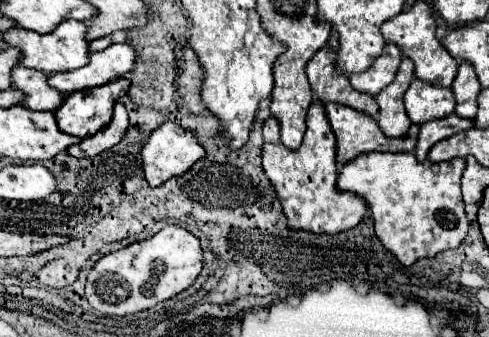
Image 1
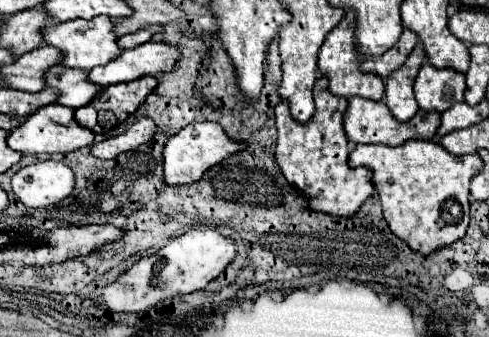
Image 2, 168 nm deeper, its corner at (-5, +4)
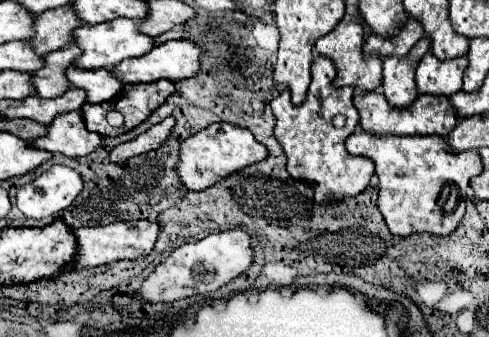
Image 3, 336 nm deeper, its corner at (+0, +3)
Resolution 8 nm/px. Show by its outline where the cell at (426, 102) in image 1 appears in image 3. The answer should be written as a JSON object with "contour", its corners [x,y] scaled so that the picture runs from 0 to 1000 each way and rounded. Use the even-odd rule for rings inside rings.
{"contour":[[[871,157],[851,199],[851,258],[855,282],[920,288],[945,264],[945,223],[957,193],[953,169],[896,181],[888,163]]]}

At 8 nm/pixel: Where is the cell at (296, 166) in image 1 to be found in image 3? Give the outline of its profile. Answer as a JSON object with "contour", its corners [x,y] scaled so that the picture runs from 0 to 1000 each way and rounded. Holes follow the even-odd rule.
{"contour":[[[646,169],[638,187],[638,246],[630,258],[626,300],[613,318],[601,318],[593,300],[593,276],[577,270],[552,306],[564,347],[560,401],[589,466],[589,484],[585,484],[589,513],[597,519],[597,531],[638,537],[642,591],[646,602],[663,602],[663,608],[736,579],[757,549],[757,525],[765,519],[765,484],[753,466],[720,466],[712,460],[703,436],[703,418],[712,412],[712,401],[728,389],[732,329],[720,312],[720,264],[679,258],[683,228],[687,228],[687,211],[679,181],[667,169]],[[691,335],[708,347],[708,371],[695,383],[679,371],[679,353]]]}

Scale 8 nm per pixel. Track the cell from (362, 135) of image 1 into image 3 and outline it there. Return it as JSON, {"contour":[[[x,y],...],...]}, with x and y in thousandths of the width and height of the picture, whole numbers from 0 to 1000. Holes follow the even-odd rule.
{"contour":[[[728,270],[724,276],[724,318],[736,335],[736,383],[761,401],[900,401],[912,407],[937,347],[933,329],[924,329],[924,312],[916,294],[900,294],[900,288],[875,288],[875,282],[859,282],[838,318],[830,323],[806,323],[793,312],[793,300],[785,294],[781,276],[769,270]]]}

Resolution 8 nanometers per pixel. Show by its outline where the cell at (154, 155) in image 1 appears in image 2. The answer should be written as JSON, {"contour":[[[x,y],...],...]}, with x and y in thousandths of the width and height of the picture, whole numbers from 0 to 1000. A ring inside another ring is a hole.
{"contour":[[[399,362],[378,374],[370,392],[362,392],[333,445],[333,481],[337,481],[337,540],[350,552],[370,546],[395,546],[407,540],[411,522],[440,487],[452,487],[468,463],[501,445],[505,427],[476,415],[464,404],[464,392],[444,362]]]}

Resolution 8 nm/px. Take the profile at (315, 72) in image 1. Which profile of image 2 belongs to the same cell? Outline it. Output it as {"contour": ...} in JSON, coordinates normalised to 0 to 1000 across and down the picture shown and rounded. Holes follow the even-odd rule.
{"contour":[[[710,30],[706,42],[710,65],[689,71],[665,113],[656,148],[652,148],[652,208],[661,226],[673,231],[673,273],[689,285],[738,285],[759,297],[779,297],[787,279],[787,243],[771,220],[738,214],[734,178],[730,178],[730,136],[726,136],[726,36]]]}

